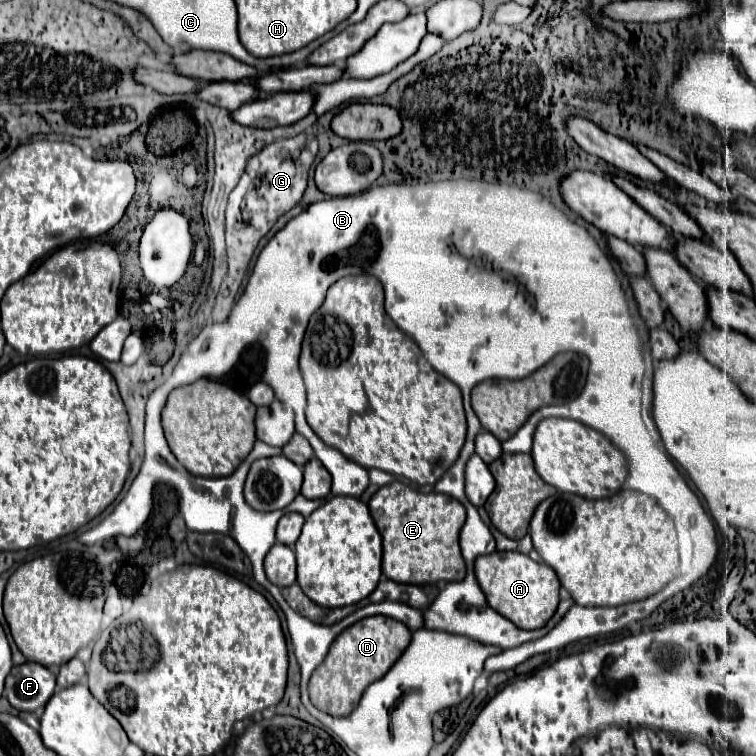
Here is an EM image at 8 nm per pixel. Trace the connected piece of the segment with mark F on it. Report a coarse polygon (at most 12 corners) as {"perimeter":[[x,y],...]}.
{"perimeter":[[39,663],[15,665],[5,697],[19,711],[41,711],[55,675]]}

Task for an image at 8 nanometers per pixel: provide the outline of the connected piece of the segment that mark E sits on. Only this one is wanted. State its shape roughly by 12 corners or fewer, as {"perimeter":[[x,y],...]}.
{"perimeter":[[401,481],[369,513],[383,575],[461,581],[465,507]]}

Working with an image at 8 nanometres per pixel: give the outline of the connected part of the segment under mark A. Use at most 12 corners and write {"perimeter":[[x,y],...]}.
{"perimeter":[[517,551],[475,559],[487,605],[521,629],[559,603],[551,567]]}

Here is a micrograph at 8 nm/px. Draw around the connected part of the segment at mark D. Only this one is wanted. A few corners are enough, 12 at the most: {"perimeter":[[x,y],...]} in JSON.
{"perimeter":[[397,619],[347,627],[309,679],[311,703],[349,715],[411,641]]}

